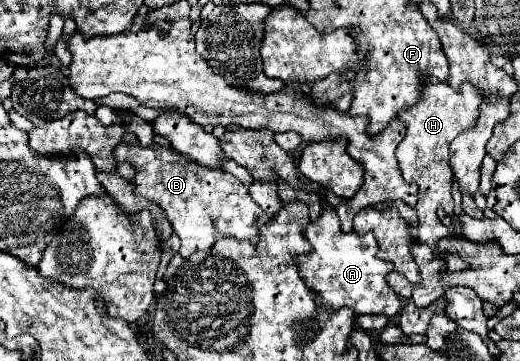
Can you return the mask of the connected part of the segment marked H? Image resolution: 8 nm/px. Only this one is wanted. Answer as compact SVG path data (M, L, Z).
M427 77L427 81L423 81L423 93L419 95L417 103L399 115L401 121L407 123L407 133L397 149L397 159L403 177L409 183L419 185L419 201L415 207L419 217L419 243L437 245L441 237L453 236L453 231L459 229L459 225L445 227L437 217L437 209L454 210L451 203L453 173L449 167L449 143L475 123L475 117L479 115L479 103L481 93L475 85L463 83L459 89L451 89L447 83Z

